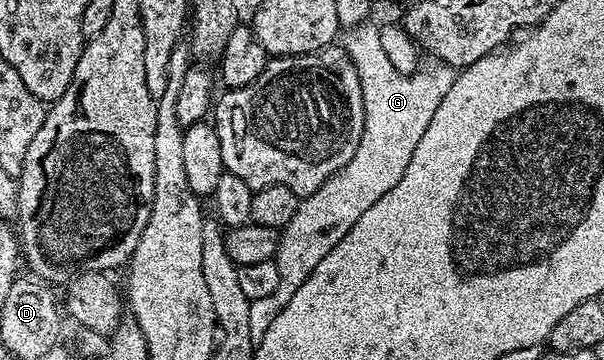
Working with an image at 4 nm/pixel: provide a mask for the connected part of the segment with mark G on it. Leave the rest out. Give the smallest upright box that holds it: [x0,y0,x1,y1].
[248,22,456,341]

